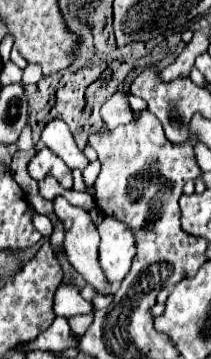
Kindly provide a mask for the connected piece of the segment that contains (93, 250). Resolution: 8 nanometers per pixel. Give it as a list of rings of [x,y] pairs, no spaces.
[[[58,197],[54,201],[54,209],[66,229],[64,251],[72,267],[86,279],[88,285],[92,285],[96,293],[112,295],[112,283],[104,279],[106,275],[102,273],[102,267],[98,261],[100,237],[90,215],[84,209],[70,205],[64,197]]]

